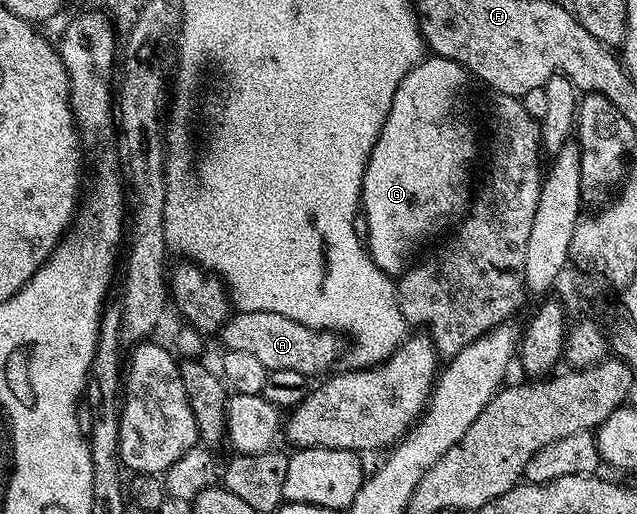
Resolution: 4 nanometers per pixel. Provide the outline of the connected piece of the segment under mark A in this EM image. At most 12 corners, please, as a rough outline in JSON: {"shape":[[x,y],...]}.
{"shape":[[237,311],[220,329],[225,351],[267,370],[316,377],[341,355],[336,334],[279,313]]}

